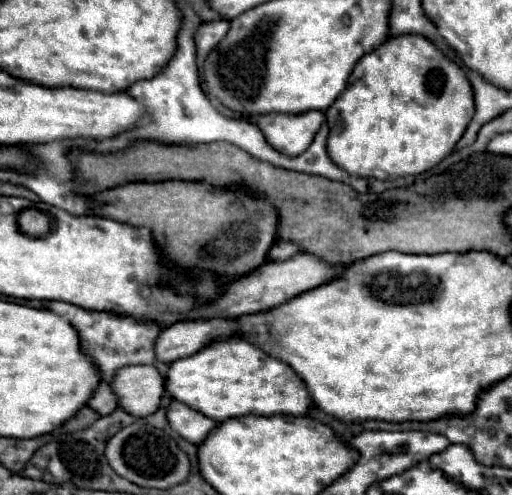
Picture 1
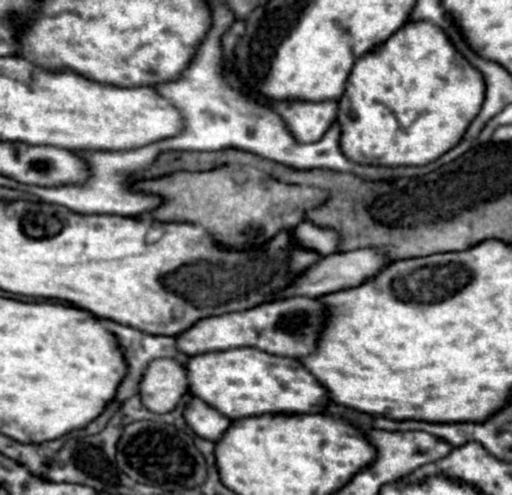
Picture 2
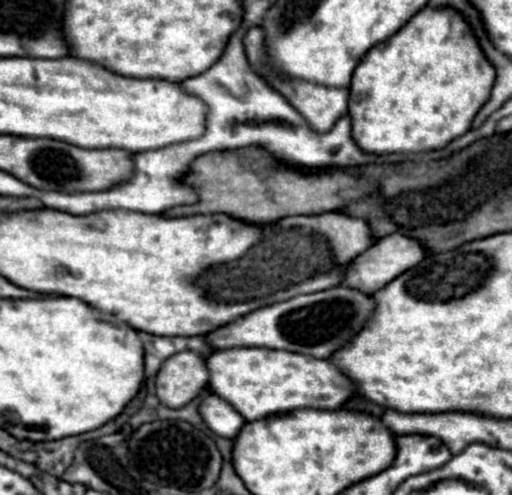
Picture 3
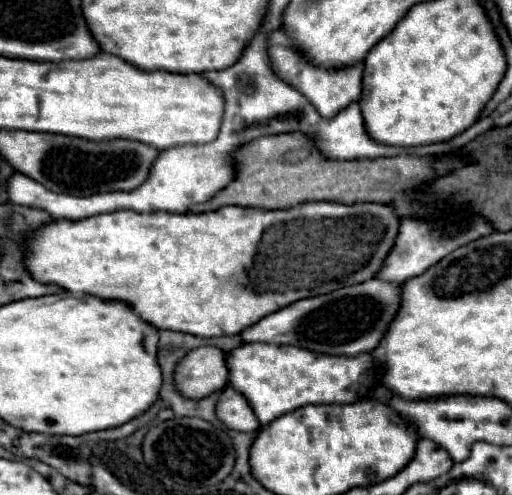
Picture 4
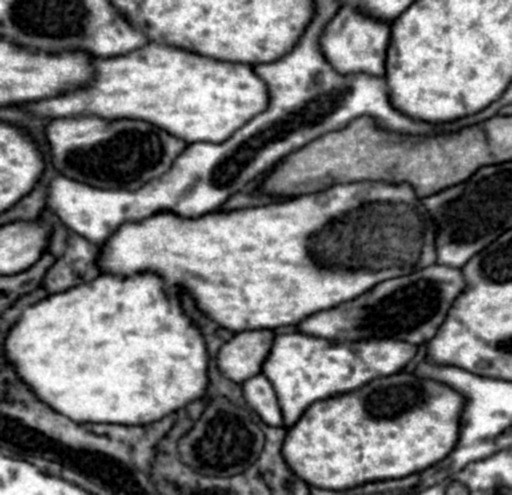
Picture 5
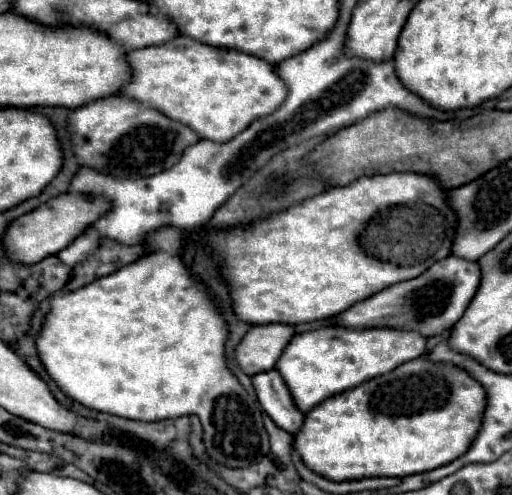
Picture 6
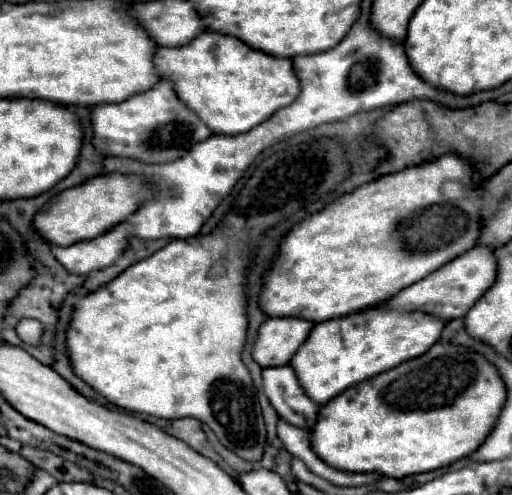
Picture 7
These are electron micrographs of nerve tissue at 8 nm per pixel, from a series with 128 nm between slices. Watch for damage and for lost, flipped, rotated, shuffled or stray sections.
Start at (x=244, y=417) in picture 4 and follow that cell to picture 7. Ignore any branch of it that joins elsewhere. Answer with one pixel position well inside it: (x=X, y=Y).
(x=282, y=386)

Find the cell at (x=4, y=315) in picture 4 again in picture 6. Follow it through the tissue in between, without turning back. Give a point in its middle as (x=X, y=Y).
(x=149, y=344)

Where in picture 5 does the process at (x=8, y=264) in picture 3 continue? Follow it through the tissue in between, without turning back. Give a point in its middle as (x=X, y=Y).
(x=261, y=268)

